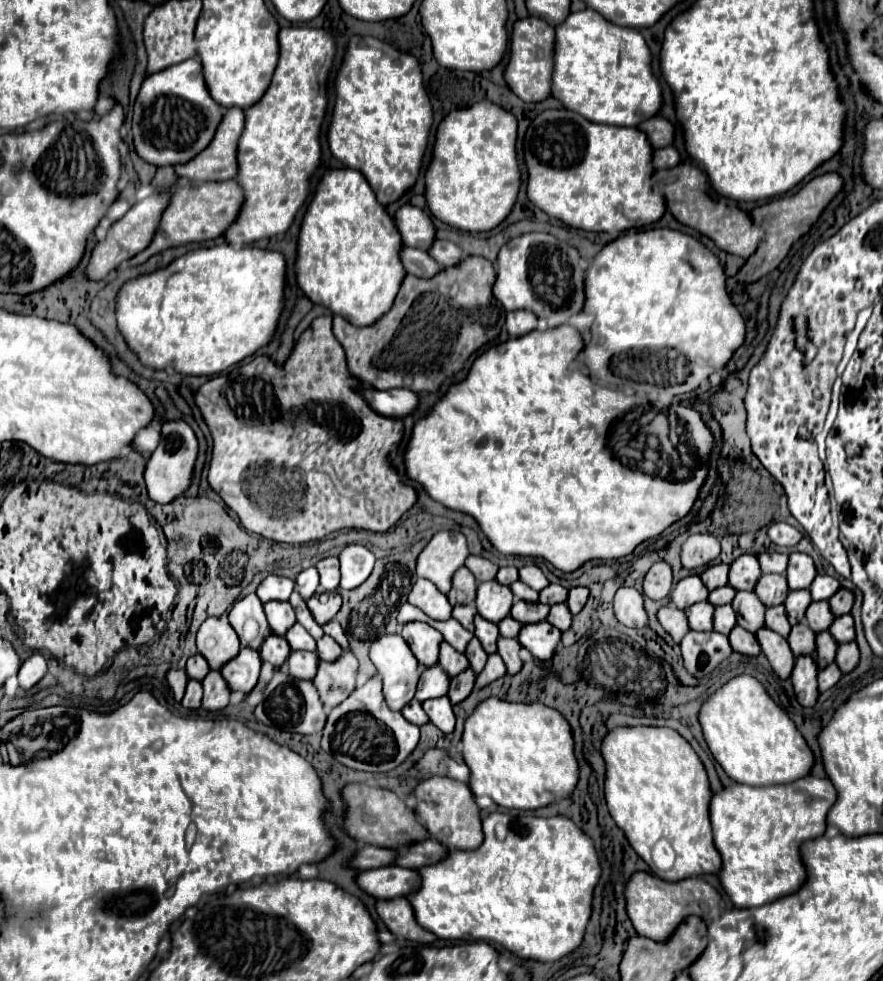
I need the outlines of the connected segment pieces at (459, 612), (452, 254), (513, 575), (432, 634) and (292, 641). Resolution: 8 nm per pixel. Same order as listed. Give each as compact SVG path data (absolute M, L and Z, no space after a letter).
M457 605L451 611L453 619L459 619L459 623L463 627L467 627L467 631L473 631L473 615L475 613L477 613L477 609L473 605Z
M435 239L427 253L433 255L433 259L435 259L437 263L443 263L443 267L453 267L453 265L457 265L459 259L463 257L463 251L461 251L455 243L443 241L443 239Z
M501 567L495 579L497 579L497 583L511 585L513 581L517 581L517 579L519 579L519 575L517 575L517 567Z
M411 621L399 629L399 635L407 639L407 645L411 647L415 659L419 659L419 665L431 667L431 663L437 663L439 643L443 641L439 631L435 631L427 623Z
M295 623L295 625L291 627L291 631L287 631L285 639L287 639L287 643L289 643L289 647L291 647L293 651L295 651L295 649L315 651L315 639L313 639L299 623Z

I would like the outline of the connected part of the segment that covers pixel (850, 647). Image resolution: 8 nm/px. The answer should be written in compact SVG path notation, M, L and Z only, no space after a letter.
M851 641L851 643L841 643L837 647L837 655L835 655L835 663L837 667L843 671L843 673L849 673L859 661L859 649L857 649L857 643Z

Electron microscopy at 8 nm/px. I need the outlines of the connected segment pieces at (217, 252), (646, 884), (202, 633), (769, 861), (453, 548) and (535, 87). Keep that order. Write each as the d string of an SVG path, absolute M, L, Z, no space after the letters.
M215 245L215 247L201 247L195 251L185 253L183 257L177 257L175 261L171 261L167 267L139 275L135 279L129 279L123 283L123 287L117 291L115 297L115 321L117 321L117 329L123 335L127 347L139 357L139 361L147 367L153 367L155 371L165 371L165 369L173 369L181 375L219 375L225 369L229 369L231 365L239 363L241 359L253 355L259 347L267 345L277 319L279 319L279 311L281 311L281 299L283 299L283 283L285 283L285 259L281 253L277 251L267 251L267 249L257 249L257 247L243 247L243 249L235 249L231 245Z
M637 871L637 873L631 875L631 879L625 885L625 911L627 911L627 915L629 915L629 919L631 919L633 927L635 927L635 931L639 935L649 937L649 939L655 939L655 941L663 941L663 939L667 939L675 931L677 923L683 921L687 915L707 915L707 897L709 897L709 917L703 917L703 919L713 921L715 917L721 915L721 911L719 911L721 897L719 897L719 893L703 877L687 877L687 879L681 879L681 881L673 881L671 883L671 881L659 879L653 873Z
M209 617L197 633L197 649L211 669L219 669L239 653L239 639L227 617Z
M801 777L793 783L781 785L765 785L751 787L733 783L715 791L709 801L709 819L713 831L713 843L721 855L721 869L717 871L723 891L735 907L761 907L771 903L779 895L787 895L787 891L799 889L805 881L805 869L799 859L799 843L807 839L821 837L825 831L825 815L827 807L835 801L835 789L827 779L817 777Z
M445 529L437 531L419 553L415 573L417 577L423 577L435 583L439 591L447 593L451 589L453 573L459 567L463 567L467 555L469 555L469 549L463 533L445 531Z
M539 17L517 19L513 23L509 39L509 59L503 69L503 79L507 87L523 101L535 103L549 97L551 91L551 49L553 49L553 27Z

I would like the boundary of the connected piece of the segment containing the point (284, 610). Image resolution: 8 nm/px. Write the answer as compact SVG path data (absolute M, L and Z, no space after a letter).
M271 601L265 603L263 607L269 627L273 629L273 633L277 635L285 635L285 631L295 623L295 611L291 609L289 603L279 603L279 601Z

